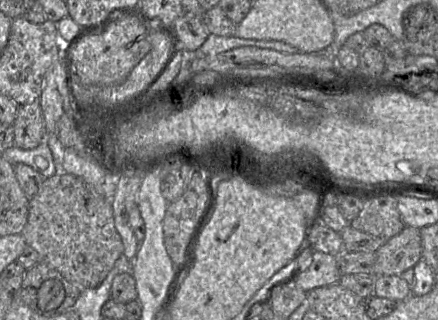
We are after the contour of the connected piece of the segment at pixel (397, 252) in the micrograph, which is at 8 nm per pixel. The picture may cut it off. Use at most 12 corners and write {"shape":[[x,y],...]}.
{"shape":[[406,226],[376,252],[375,276],[422,259],[420,229]]}

